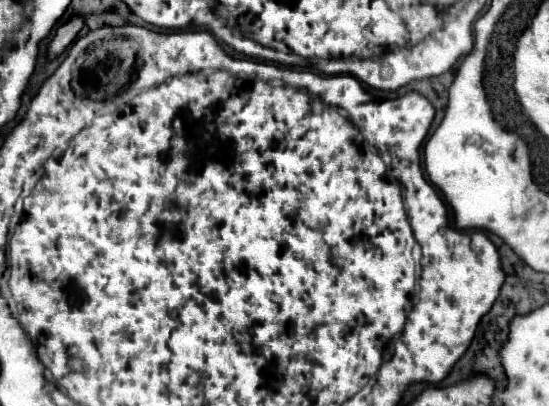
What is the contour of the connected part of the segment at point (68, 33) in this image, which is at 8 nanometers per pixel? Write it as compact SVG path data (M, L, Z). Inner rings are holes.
M74 16L70 18L66 24L62 24L58 30L56 30L56 36L52 38L52 42L48 44L48 50L46 50L46 58L48 60L54 60L58 58L58 54L62 54L66 50L66 46L78 36L78 32L82 30L84 26L84 20L80 16Z

